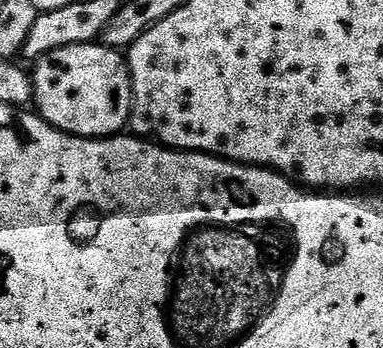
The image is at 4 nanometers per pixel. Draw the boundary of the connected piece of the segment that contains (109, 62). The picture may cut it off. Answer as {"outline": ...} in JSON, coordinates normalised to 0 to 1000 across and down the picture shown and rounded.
{"outline":[[[261,121],[162,132],[91,175],[86,195],[94,198],[81,198],[78,216],[91,319],[154,379],[248,402],[290,397],[337,365],[345,342],[345,216],[334,210],[332,170],[305,141],[277,138]]]}

